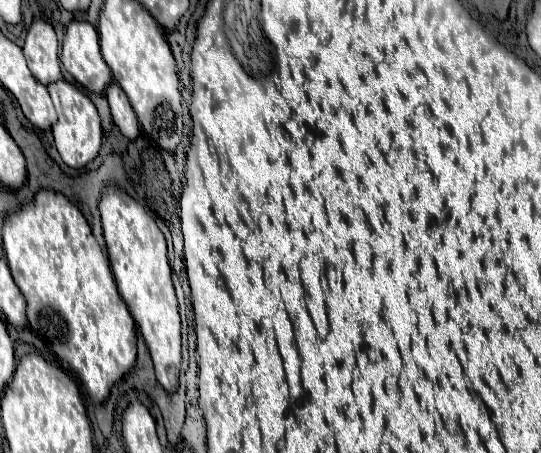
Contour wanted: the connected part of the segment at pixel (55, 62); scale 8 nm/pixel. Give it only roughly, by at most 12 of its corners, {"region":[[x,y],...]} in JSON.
{"region":[[42,17],[28,29],[24,55],[32,75],[62,79],[58,37]]}

